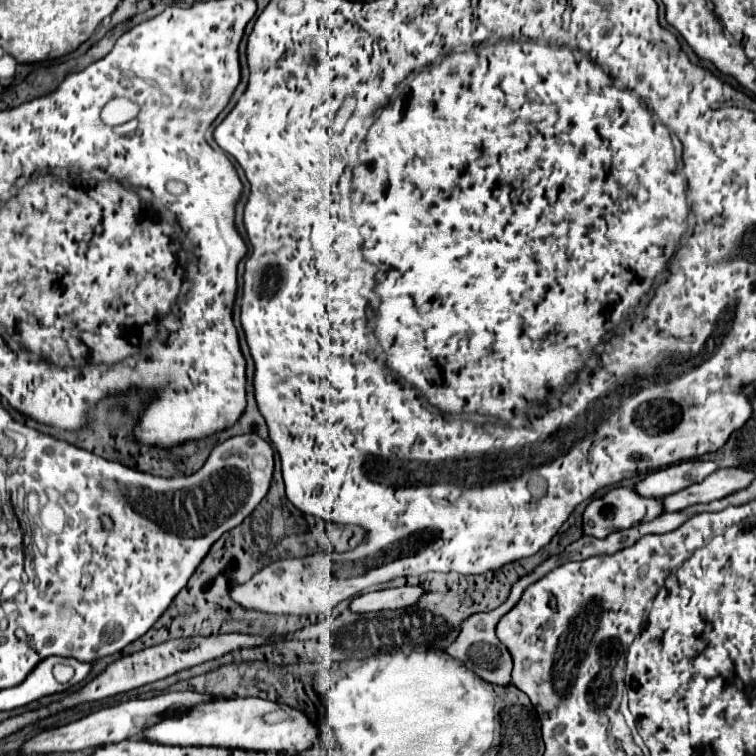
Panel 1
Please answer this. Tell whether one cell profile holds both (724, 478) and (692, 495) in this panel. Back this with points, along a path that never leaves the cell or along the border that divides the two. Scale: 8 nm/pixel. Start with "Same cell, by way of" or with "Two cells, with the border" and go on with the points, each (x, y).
Same cell, by way of (693, 498)

